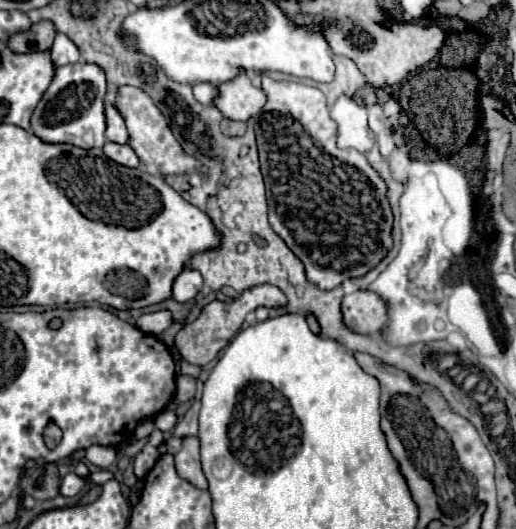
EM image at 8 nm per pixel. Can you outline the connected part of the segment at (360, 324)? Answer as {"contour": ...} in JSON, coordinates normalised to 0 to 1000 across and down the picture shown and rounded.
{"contour":[[[682,552],[663,567],[663,605],[690,631],[729,631],[748,616],[748,575],[725,552]]]}

